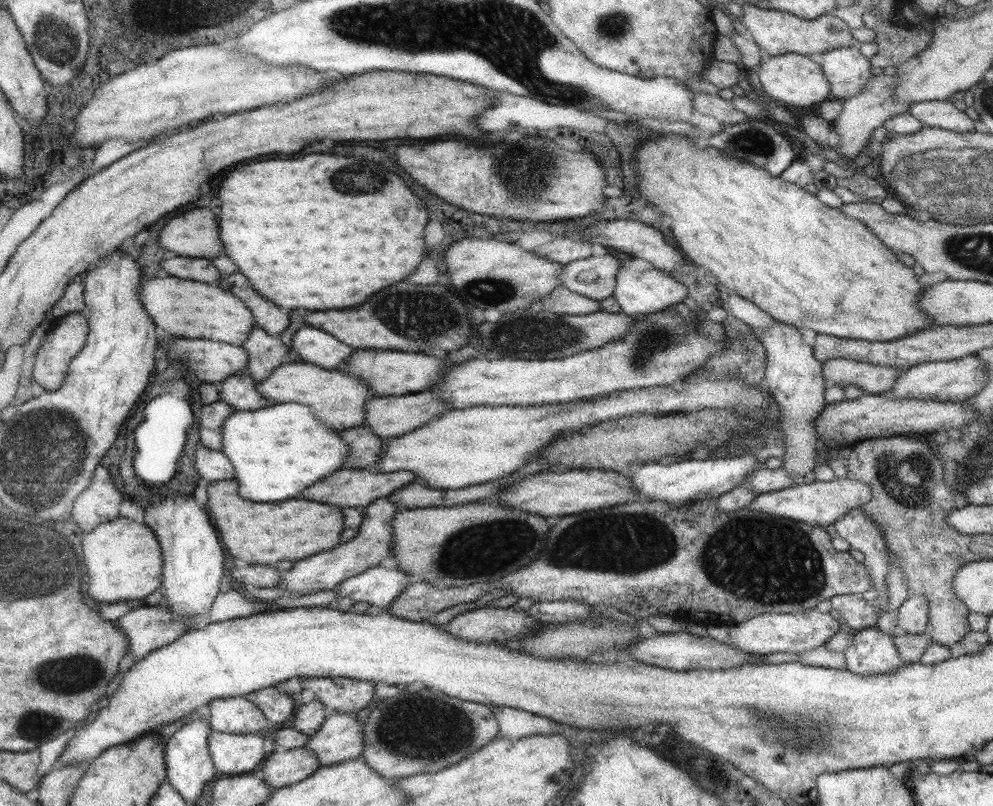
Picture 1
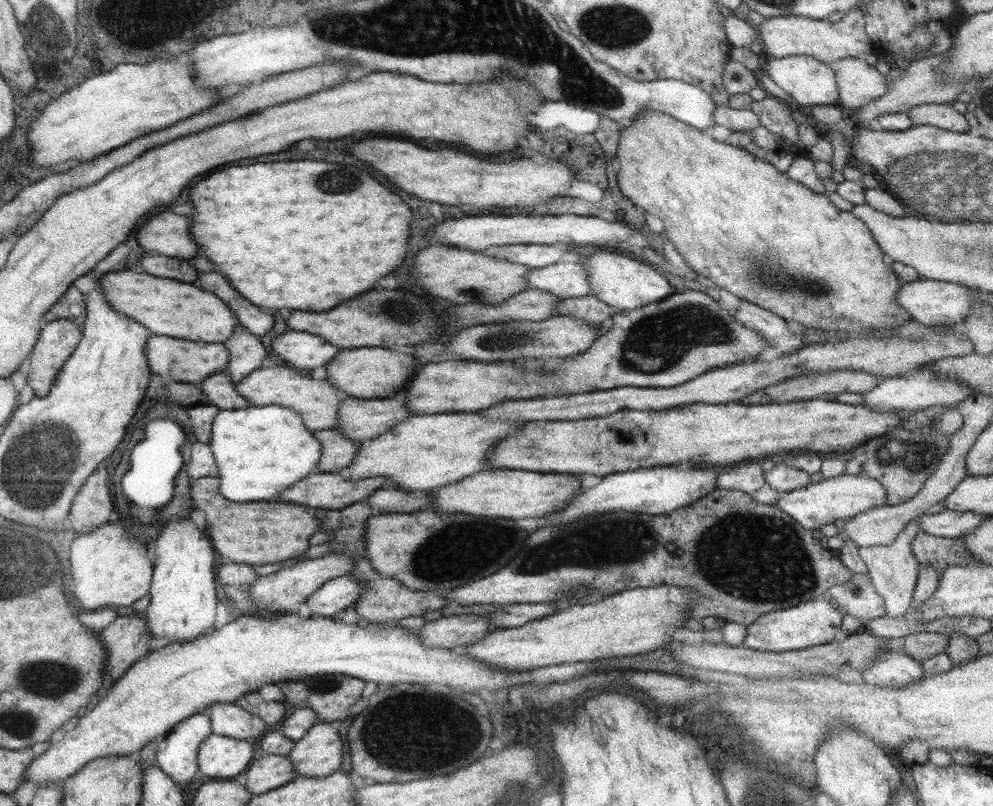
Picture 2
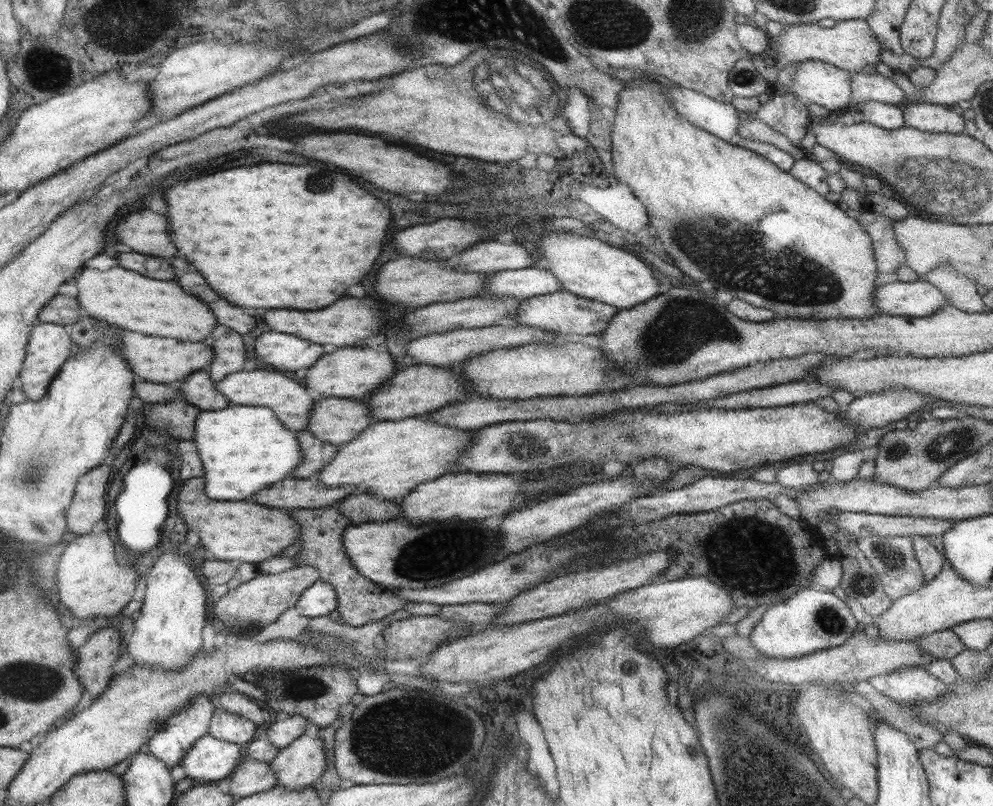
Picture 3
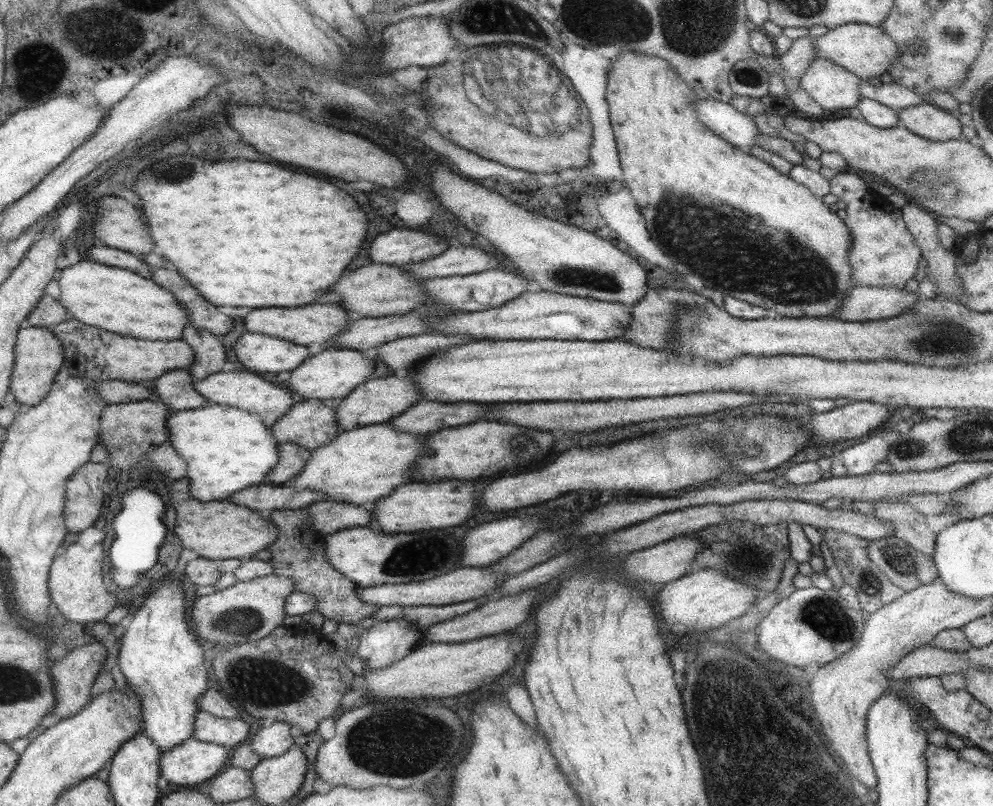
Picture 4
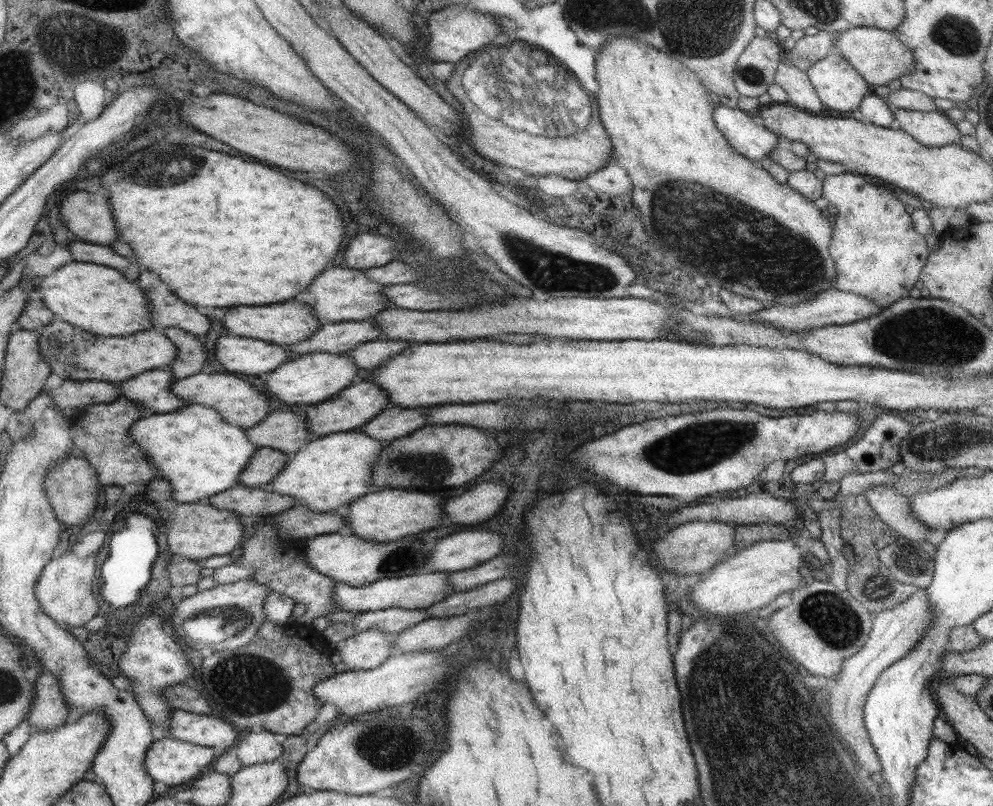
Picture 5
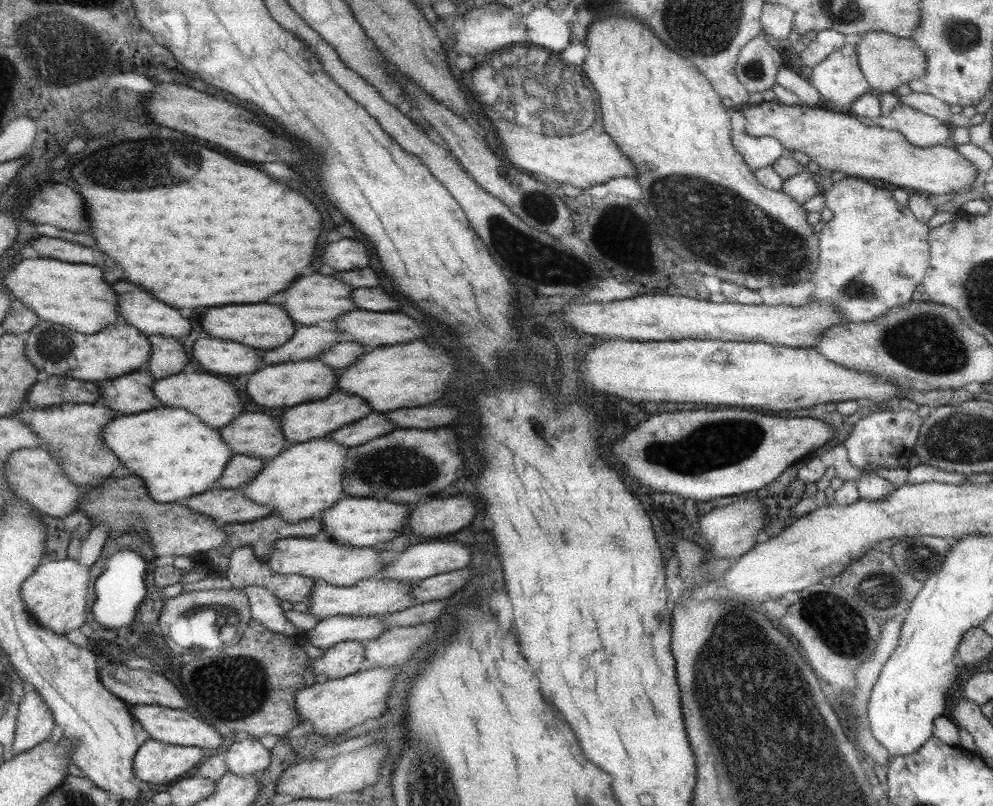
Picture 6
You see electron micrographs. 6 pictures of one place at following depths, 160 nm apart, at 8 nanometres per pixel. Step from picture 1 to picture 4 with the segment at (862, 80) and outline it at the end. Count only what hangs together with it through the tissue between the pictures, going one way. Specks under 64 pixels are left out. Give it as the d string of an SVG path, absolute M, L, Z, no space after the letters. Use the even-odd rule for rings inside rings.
M866 81L860 82L860 96L872 98L877 102L894 110L917 106L924 102L921 95L895 83L881 83L874 86Z

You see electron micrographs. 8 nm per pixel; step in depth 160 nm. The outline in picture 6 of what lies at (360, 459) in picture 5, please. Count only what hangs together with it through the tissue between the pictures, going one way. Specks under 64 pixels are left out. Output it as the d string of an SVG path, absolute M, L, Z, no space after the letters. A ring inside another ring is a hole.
M325 437L289 444L279 454L263 458L259 472L237 489L251 502L270 506L271 514L276 513L285 522L318 517L322 510L345 496L341 474L347 449L347 446L340 446Z

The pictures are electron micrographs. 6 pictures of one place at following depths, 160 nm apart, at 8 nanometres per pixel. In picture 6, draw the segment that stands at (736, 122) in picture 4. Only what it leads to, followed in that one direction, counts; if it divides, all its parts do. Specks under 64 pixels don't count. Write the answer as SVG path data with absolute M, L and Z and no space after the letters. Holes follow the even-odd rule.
M740 132L732 135L731 146L752 172L771 166L781 156L785 156L781 142L767 136L756 138Z

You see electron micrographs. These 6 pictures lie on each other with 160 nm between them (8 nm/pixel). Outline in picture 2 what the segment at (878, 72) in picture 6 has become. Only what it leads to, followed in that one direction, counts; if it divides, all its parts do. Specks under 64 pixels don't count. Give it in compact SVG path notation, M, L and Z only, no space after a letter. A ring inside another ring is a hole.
M857 6L846 12L842 19L835 23L831 23L827 18L772 16L765 18L763 23L754 28L763 44L763 53L768 58L805 55L830 66L842 58L858 58L873 52L873 44L864 31L863 13Z

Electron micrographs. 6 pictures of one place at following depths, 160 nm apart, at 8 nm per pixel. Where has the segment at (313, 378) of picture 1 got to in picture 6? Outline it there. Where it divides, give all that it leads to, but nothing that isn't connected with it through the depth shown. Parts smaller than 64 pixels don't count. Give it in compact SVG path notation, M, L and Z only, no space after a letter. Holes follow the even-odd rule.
M181 370L177 374L155 379L150 387L160 406L185 408L209 428L225 426L233 417L243 412L243 402L238 398L233 385L219 379L215 374L187 374Z

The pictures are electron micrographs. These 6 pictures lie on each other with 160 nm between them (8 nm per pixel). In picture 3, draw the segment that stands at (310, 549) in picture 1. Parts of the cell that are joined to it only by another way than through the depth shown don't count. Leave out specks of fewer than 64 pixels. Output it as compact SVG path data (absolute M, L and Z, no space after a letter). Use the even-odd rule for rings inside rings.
M202 476L183 481L177 492L177 512L186 530L197 534L201 546L209 550L215 560L255 565L278 556L286 546L298 539L298 524L288 516L287 510L259 506L249 500L211 500L205 496L203 485Z

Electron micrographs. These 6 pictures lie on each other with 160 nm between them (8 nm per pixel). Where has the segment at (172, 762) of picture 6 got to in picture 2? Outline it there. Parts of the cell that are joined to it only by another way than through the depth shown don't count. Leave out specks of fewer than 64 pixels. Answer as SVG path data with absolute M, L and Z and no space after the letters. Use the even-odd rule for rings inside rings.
M211 733L197 750L199 775L209 778L233 779L251 762L250 740L235 740Z

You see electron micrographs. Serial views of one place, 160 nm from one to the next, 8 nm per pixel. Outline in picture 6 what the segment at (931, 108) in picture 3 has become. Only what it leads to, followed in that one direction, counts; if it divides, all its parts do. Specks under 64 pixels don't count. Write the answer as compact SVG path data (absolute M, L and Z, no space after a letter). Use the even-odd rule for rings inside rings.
M901 102L892 109L890 117L895 121L897 132L913 146L919 148L929 148L935 145L953 147L950 140L952 133L950 124L945 124Z

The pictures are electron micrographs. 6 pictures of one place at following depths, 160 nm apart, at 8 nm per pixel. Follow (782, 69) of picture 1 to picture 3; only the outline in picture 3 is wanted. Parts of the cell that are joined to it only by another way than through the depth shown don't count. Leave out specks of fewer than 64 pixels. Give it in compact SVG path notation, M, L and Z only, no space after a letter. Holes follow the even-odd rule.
M821 61L799 62L790 89L799 99L829 111L847 106L852 97L850 73Z

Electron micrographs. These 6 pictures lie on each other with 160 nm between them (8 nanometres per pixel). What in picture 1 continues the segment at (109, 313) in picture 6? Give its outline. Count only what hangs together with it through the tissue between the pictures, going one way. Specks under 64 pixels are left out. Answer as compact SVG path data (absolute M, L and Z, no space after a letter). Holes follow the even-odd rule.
M175 276L143 280L139 284L138 299L157 328L179 338L203 338L240 346L248 330L255 327L251 311L243 302L233 298L229 292L211 288L203 282L181 280Z

